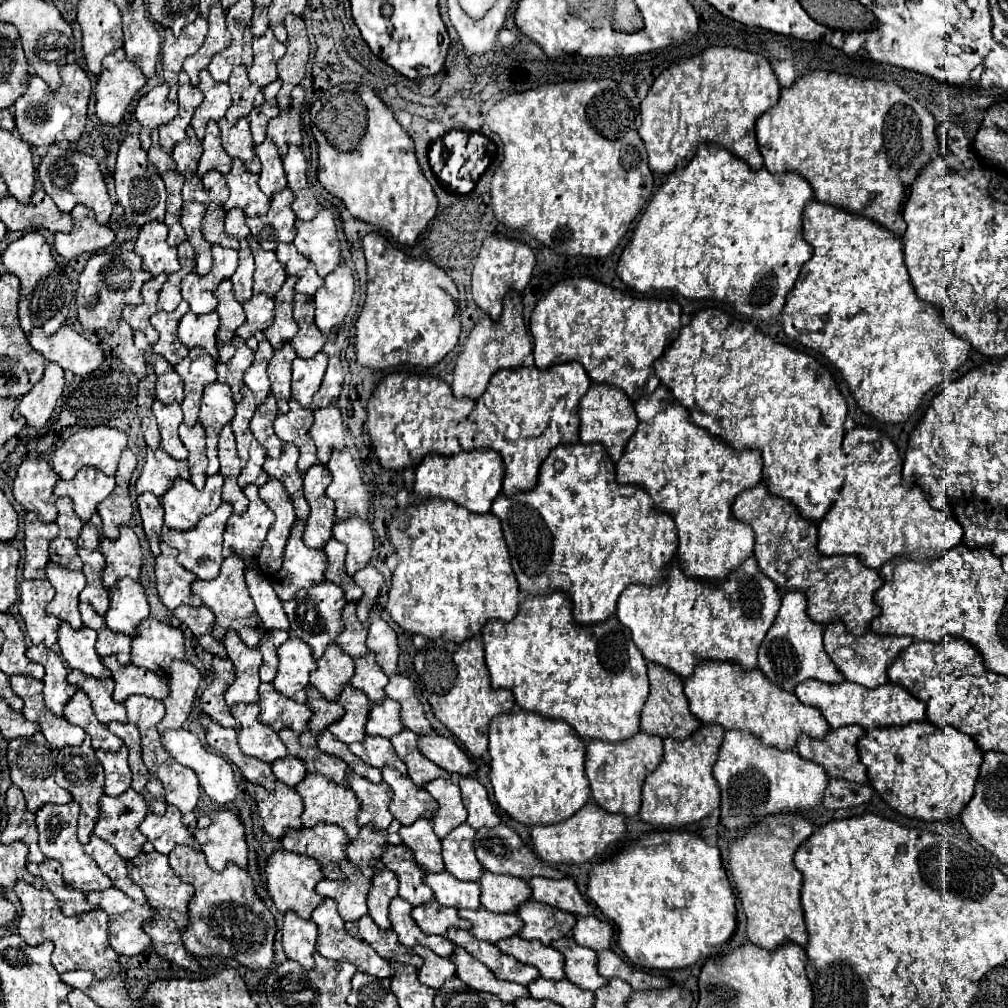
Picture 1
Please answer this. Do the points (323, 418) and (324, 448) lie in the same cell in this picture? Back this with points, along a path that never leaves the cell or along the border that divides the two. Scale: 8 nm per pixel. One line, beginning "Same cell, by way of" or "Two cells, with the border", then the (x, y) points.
Same cell, by way of (319, 433)

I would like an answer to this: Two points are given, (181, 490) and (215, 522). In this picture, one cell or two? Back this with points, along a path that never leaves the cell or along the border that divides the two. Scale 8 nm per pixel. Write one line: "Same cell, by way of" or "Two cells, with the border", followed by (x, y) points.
Two cells, with the border (170, 529), (181, 529), (184, 531), (192, 529), (192, 527), (195, 527), (200, 522), (201, 518), (216, 511), (223, 502)

